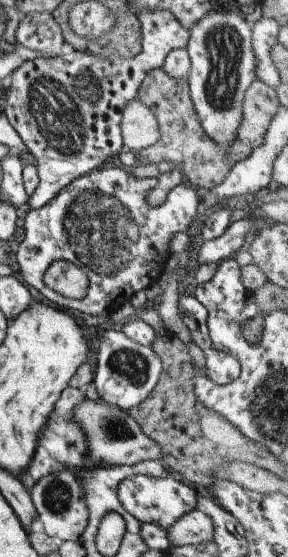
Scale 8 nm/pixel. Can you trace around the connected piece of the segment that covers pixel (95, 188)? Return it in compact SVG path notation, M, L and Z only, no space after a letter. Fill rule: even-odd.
M104 166L70 182L60 190L47 204L32 212L23 211L25 218L25 239L18 246L17 262L21 276L32 288L37 288L49 302L57 306L68 306L100 319L106 317L125 302L131 300L140 290L149 288L159 280L164 272L166 260L171 254L169 244L177 232L188 232L194 220L197 220L197 208L202 202L202 193L185 182L174 186L166 201L158 207L149 206L146 194L156 188L157 178L137 178L127 168ZM53 261L69 261L87 273L88 289L81 300L64 299L44 283L44 274Z

